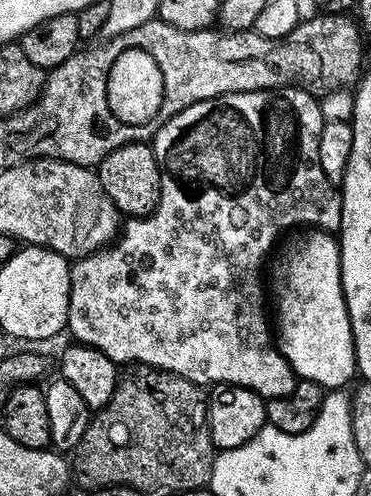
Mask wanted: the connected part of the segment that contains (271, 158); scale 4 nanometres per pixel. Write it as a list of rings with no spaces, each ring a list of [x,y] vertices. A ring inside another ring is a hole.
[[[282,87],[278,91],[230,93],[217,99],[198,101],[182,109],[182,113],[178,113],[170,121],[166,121],[166,125],[162,125],[160,132],[154,136],[154,150],[161,177],[161,195],[157,207],[148,216],[129,218],[123,224],[115,242],[103,251],[96,251],[71,264],[69,315],[66,326],[69,332],[72,330],[71,338],[85,347],[96,347],[117,365],[145,363],[148,367],[157,367],[186,377],[192,383],[248,387],[265,401],[294,393],[298,376],[289,365],[288,358],[278,350],[274,342],[274,327],[270,322],[269,304],[268,307],[264,304],[264,279],[260,276],[260,270],[264,267],[264,258],[279,241],[280,234],[291,227],[339,232],[342,221],[342,195],[337,184],[328,180],[326,173],[322,173],[322,165],[318,161],[318,137],[322,137],[325,122],[317,96],[309,91],[299,91],[296,87]]]

